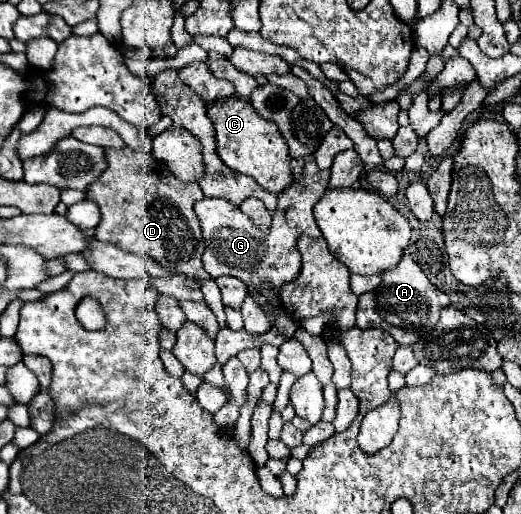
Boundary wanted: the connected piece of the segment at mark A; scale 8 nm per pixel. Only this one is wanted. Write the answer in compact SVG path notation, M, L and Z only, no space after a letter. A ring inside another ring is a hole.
M404 254L400 264L382 274L382 284L374 292L366 292L358 298L356 308L356 326L358 328L382 328L392 334L400 346L414 344L424 334L432 332L438 324L440 310L450 304L448 294L438 290L422 272L422 268L412 260L410 254Z

